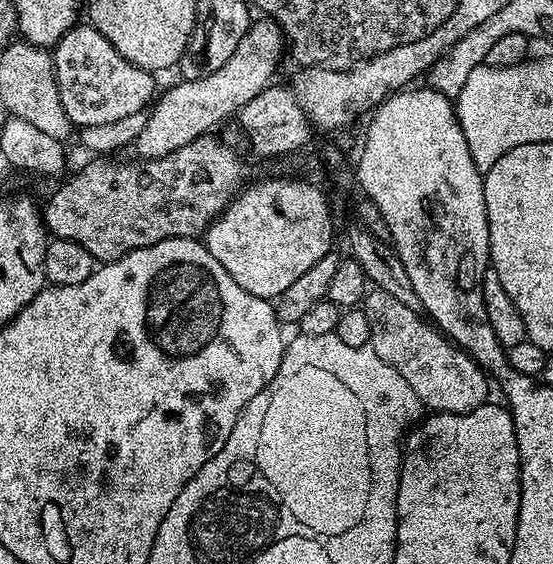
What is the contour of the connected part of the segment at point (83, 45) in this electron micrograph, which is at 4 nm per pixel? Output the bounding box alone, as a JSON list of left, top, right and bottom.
[52,25,155,127]

